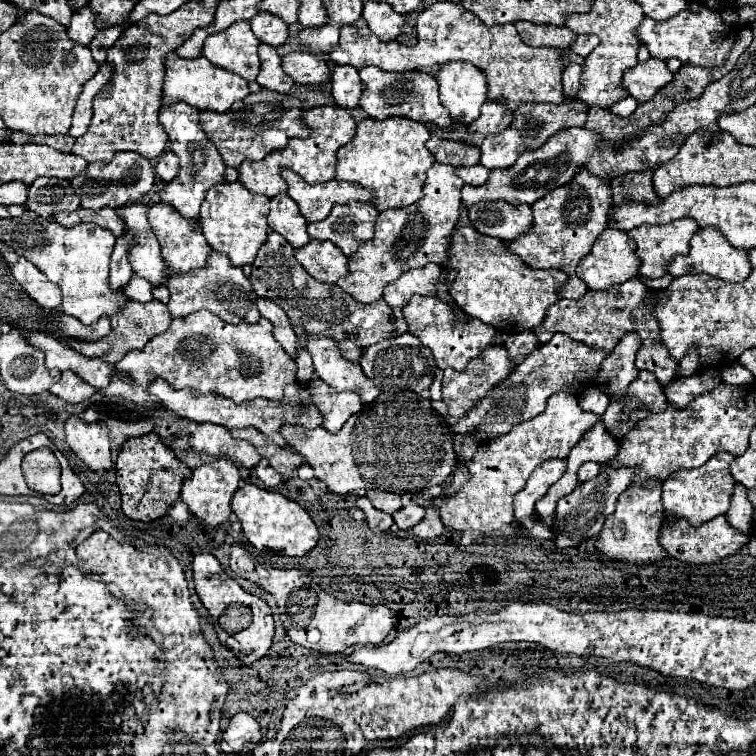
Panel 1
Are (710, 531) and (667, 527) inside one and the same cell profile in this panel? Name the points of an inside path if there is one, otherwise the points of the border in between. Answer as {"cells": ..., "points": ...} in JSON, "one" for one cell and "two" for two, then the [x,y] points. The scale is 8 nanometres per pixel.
{"cells":"one","points":[[708,537],[671,542]]}

